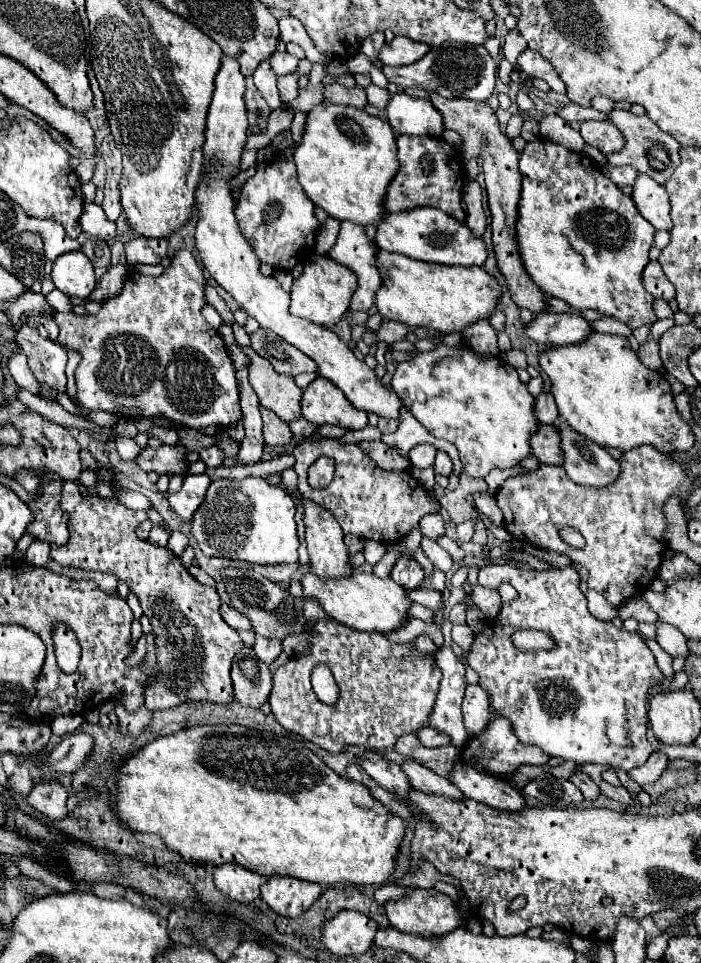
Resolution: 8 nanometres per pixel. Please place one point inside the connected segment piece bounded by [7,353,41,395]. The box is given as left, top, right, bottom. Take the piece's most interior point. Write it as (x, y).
(17, 364)

